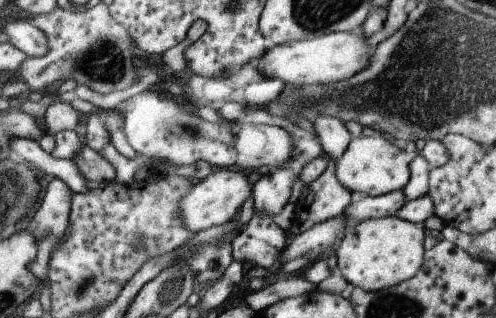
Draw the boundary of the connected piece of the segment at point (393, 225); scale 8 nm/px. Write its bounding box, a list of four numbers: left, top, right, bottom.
[336,216,427,292]

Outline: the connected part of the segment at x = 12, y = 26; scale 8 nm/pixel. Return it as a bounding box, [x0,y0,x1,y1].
[3,20,49,57]

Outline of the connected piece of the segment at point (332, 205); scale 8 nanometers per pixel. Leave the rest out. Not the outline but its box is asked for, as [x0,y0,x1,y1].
[298,160,351,232]

